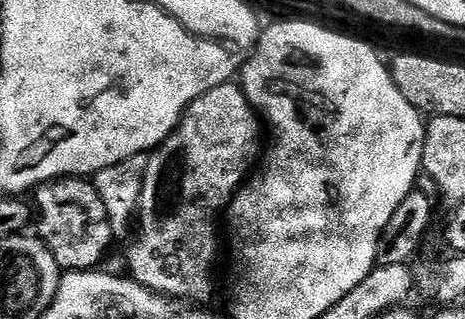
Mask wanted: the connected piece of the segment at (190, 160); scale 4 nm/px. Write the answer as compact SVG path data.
M235 83L213 87L184 111L179 126L147 158L145 183L139 200L139 234L137 229L127 249L126 272L130 280L150 289L152 293L162 293L168 299L203 303L199 301L207 301L214 295L215 256L219 253L215 216L218 213L220 216L231 204L231 198L238 193L240 185L247 180L260 160L259 125L260 118L247 101L242 88Z

